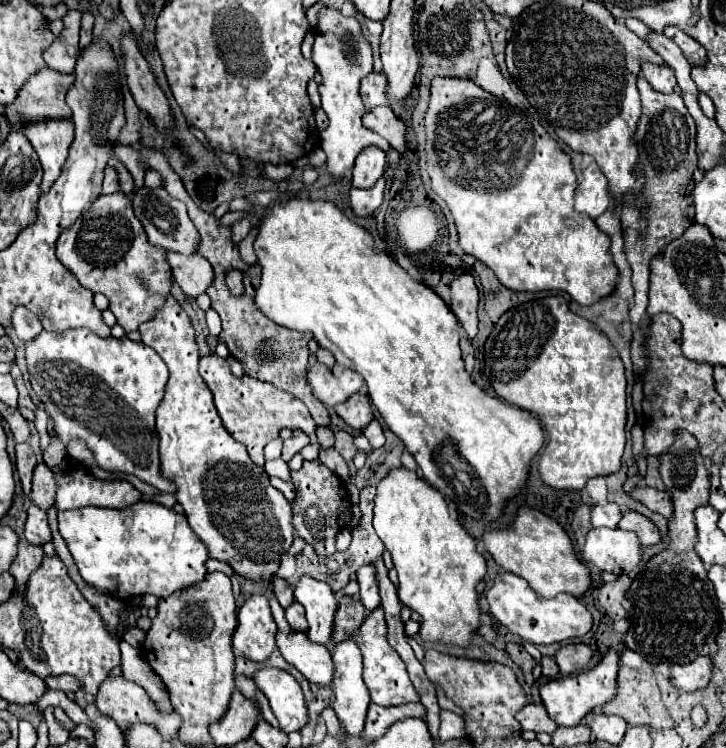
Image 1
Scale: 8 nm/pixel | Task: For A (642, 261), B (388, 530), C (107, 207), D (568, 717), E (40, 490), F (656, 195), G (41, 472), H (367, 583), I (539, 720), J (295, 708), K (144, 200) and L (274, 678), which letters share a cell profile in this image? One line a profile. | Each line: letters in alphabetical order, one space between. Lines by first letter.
A F
B
C
D
E G
H
I
J L
K

